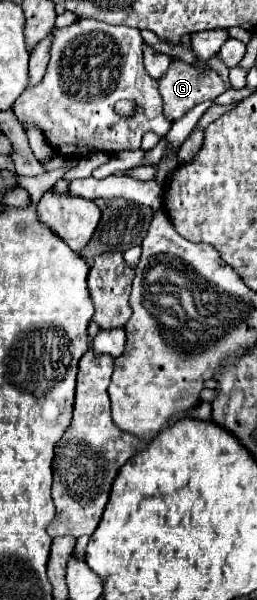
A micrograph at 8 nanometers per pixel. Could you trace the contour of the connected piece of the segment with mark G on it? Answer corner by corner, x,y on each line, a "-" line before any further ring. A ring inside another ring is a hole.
182,61
172,63
168,73
158,79
164,101
164,115
168,121
180,119
184,113
204,101
212,101
226,91
218,73
200,73

